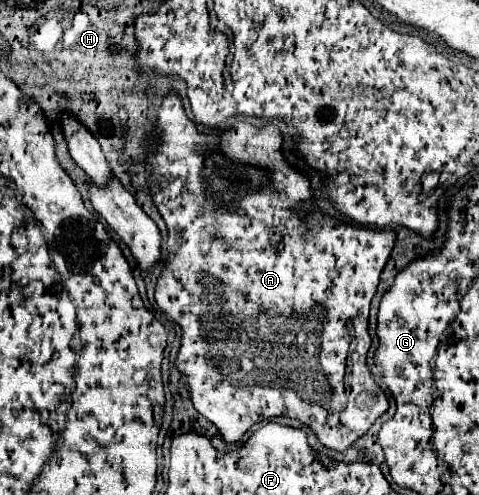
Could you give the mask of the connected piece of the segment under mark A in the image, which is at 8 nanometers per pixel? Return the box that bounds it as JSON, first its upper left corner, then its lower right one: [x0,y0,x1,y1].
[149,94,395,450]

